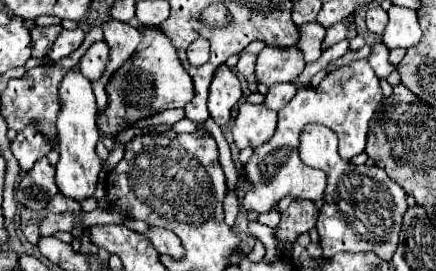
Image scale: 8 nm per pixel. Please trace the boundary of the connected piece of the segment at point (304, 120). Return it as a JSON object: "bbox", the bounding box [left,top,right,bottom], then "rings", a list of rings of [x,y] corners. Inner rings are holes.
{"bbox":[243,57,383,213],"rings":[[[367,57],[329,71],[311,93],[297,93],[279,111],[277,133],[265,145],[257,147],[249,163],[243,167],[245,173],[249,173],[249,179],[253,179],[253,191],[245,195],[243,209],[247,213],[267,213],[287,195],[293,199],[321,199],[325,191],[325,173],[321,169],[307,167],[299,157],[299,139],[303,127],[309,123],[319,123],[333,129],[339,139],[339,155],[349,161],[365,151],[369,121],[381,103],[383,91]]]}

